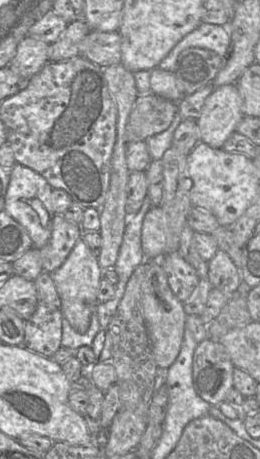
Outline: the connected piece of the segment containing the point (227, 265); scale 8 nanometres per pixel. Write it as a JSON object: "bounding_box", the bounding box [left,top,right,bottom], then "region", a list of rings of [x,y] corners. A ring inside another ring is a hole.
{"bounding_box":[208,249,243,293],"region":[[[218,249],[214,257],[208,261],[208,279],[213,288],[220,289],[224,293],[236,293],[243,281],[242,272],[222,249]]]}

